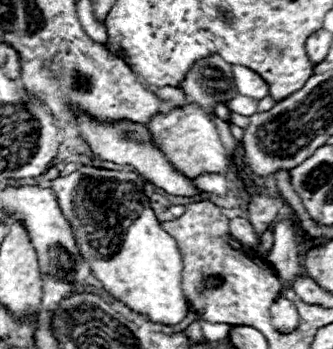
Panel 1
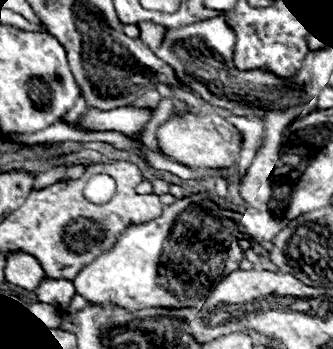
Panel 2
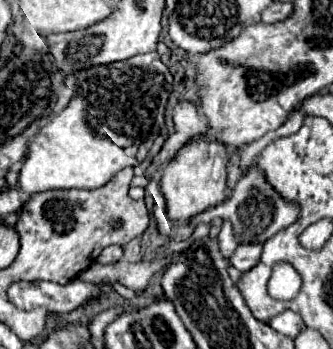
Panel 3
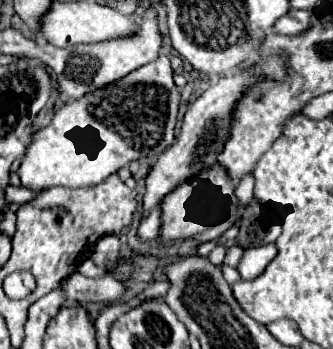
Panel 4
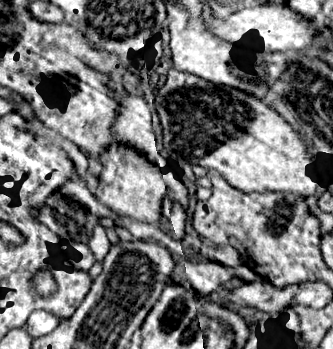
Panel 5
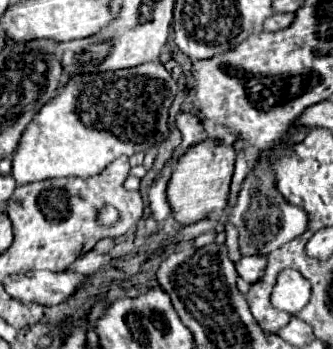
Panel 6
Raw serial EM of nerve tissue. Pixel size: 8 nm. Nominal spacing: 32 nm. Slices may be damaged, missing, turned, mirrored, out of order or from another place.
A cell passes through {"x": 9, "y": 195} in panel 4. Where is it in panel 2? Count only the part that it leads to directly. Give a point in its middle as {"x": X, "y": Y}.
{"x": 59, "y": 293}

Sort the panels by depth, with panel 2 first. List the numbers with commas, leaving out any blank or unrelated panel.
2, 6, 3, 5, 1, 4

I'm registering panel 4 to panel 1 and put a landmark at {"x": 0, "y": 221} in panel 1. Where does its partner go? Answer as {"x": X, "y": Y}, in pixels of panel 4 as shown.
{"x": 128, "y": 6}

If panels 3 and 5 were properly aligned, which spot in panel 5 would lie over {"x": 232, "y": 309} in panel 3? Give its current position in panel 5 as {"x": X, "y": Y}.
{"x": 93, "y": 309}

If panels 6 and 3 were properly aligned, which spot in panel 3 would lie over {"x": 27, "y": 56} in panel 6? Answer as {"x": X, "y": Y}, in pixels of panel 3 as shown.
{"x": 32, "y": 65}

